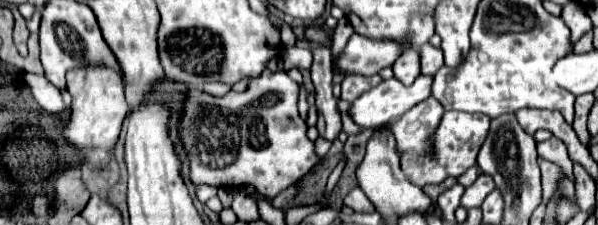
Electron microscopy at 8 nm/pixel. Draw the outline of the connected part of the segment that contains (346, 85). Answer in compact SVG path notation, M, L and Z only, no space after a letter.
M349 75L341 83L341 99L343 101L353 101L353 99L357 99L357 95L369 91L371 87L375 87L379 83L381 83L381 77L379 75L371 75L371 77Z

